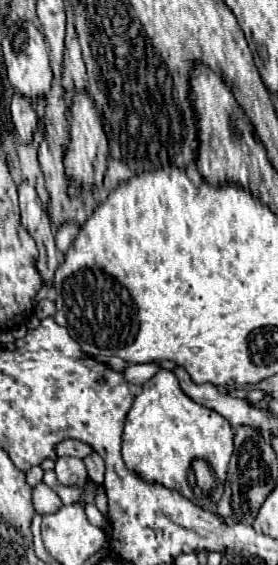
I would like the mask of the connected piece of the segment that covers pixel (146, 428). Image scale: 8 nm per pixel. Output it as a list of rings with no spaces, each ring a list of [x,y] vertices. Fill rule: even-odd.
[[[159,370],[135,396],[125,420],[121,452],[127,468],[147,478],[147,482],[159,482],[171,490],[179,490],[185,498],[191,498],[191,502],[207,506],[217,502],[223,494],[227,464],[233,452],[233,434],[231,424],[221,414],[193,402],[181,390],[179,380],[171,370]],[[197,458],[205,460],[215,474],[215,486],[209,496],[189,484],[191,462]]]

